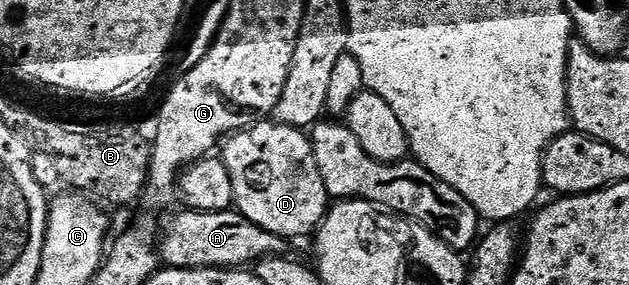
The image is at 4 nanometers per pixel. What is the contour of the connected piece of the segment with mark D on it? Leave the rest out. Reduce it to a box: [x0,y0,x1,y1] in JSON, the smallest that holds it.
[222,120,330,238]

